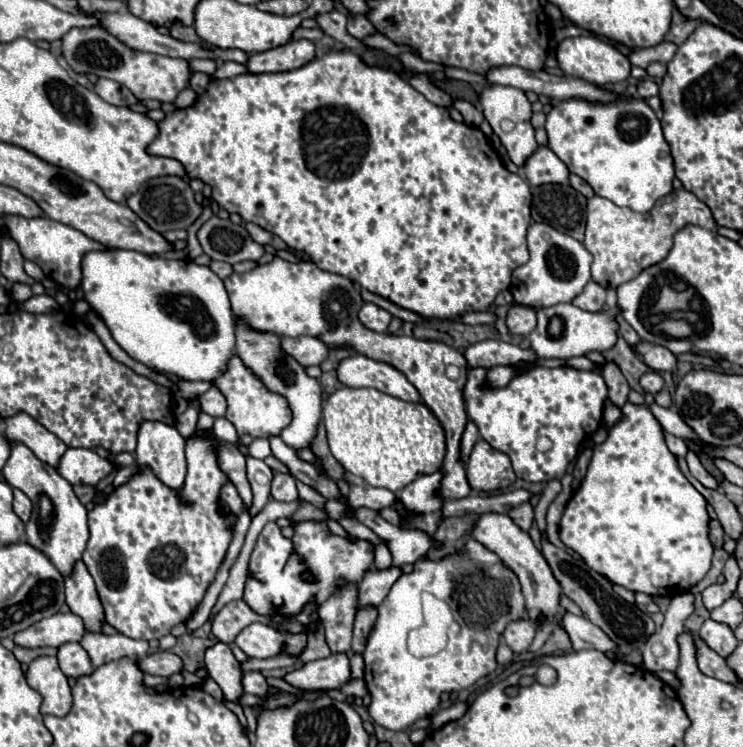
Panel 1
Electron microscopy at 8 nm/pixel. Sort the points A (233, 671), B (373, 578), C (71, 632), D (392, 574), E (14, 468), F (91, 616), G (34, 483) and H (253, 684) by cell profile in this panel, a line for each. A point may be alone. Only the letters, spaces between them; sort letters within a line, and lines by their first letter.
A
B D
C
E G
F
H

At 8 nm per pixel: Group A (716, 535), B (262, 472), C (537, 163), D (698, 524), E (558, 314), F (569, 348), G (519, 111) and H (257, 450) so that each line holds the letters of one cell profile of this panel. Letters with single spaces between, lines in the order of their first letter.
A
B
C
D
E F
G
H

